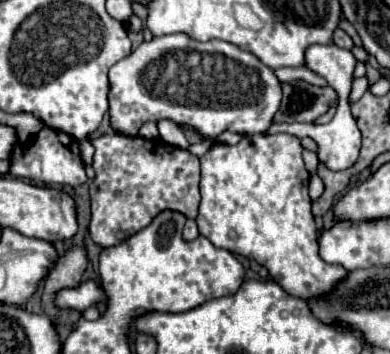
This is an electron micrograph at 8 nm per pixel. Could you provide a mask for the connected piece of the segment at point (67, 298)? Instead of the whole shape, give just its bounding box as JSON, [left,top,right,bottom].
[54,279,106,311]

